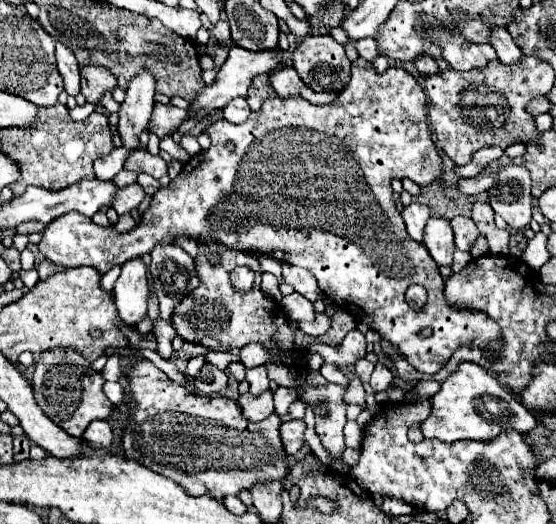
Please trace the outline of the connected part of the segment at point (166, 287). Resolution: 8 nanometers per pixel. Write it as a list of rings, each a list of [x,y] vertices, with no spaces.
[[[158,244],[152,250],[150,274],[160,300],[160,318],[170,318],[176,302],[198,286],[194,260],[176,244]]]

